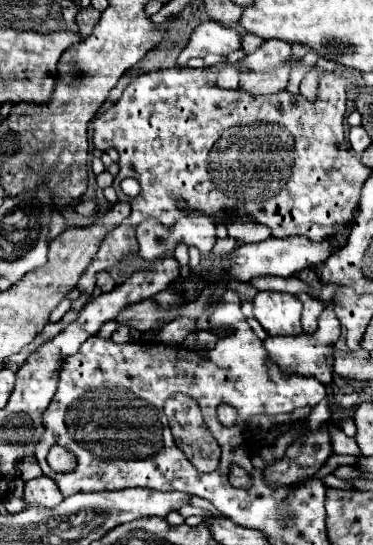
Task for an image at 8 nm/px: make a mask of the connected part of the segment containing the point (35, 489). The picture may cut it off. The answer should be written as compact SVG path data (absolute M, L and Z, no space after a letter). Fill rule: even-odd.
M48 476L28 480L24 486L24 502L28 506L58 506L64 500L56 482Z

